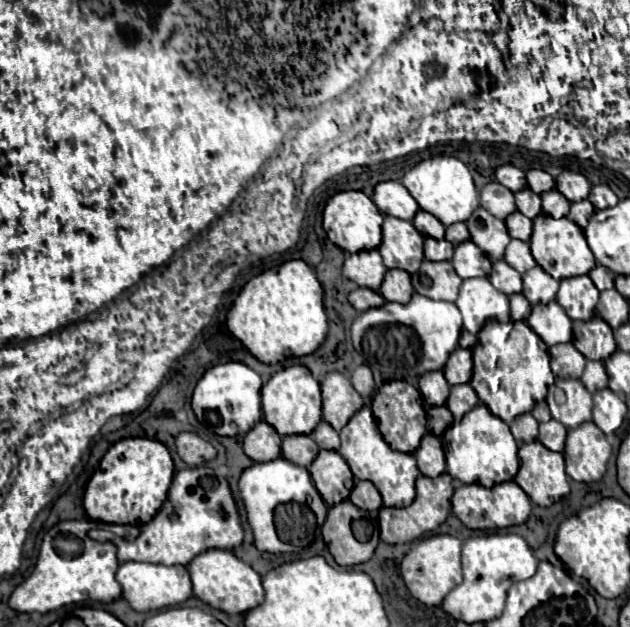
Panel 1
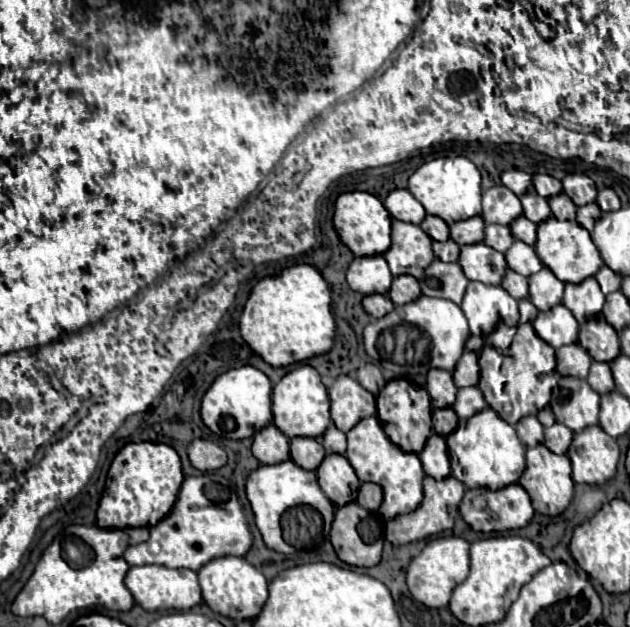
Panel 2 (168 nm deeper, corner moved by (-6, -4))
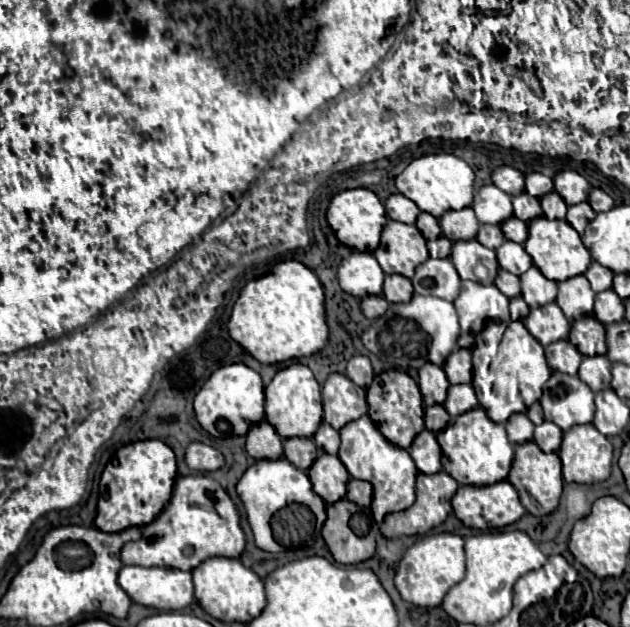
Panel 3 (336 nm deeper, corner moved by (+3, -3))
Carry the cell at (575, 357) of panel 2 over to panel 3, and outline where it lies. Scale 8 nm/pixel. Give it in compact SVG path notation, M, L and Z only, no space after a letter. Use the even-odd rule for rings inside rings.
M559 340L559 342L549 344L545 348L545 358L551 370L565 372L569 376L577 376L579 364L583 360L581 352L573 344L569 344L569 340Z

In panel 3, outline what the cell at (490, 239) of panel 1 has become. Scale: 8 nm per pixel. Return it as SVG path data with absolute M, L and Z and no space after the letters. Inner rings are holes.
M483 224L483 226L479 228L479 232L477 232L477 238L475 238L475 240L477 240L477 242L481 242L483 246L487 246L487 248L495 250L495 248L499 248L499 246L503 244L505 236L503 236L503 232L501 232L501 228L499 228L499 226L495 226L495 224Z

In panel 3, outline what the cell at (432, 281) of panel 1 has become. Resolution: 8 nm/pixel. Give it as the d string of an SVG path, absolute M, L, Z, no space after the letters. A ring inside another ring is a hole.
M429 258L415 270L411 282L417 294L431 294L449 302L453 302L459 296L461 288L461 278L457 276L457 270L453 268L449 258L443 260Z

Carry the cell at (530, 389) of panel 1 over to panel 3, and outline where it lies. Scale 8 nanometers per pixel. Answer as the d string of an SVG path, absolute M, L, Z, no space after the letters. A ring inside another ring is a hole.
M489 320L485 328L475 335L475 343L471 350L473 377L472 386L479 400L479 405L485 408L493 422L507 422L511 414L527 412L527 408L541 398L543 384L549 380L551 370L545 362L543 346L529 334L522 322L498 322Z

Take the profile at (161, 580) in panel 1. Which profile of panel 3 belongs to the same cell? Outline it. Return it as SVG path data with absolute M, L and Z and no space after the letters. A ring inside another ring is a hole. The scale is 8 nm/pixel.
M123 566L119 572L119 584L127 596L143 606L157 610L183 610L193 602L191 572L175 568L145 568L145 566Z

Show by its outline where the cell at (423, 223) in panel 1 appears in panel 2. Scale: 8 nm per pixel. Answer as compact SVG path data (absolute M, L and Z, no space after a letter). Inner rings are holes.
M426 215L426 219L420 223L420 227L434 239L434 241L448 241L450 233L448 233L448 225L436 217L436 215Z

